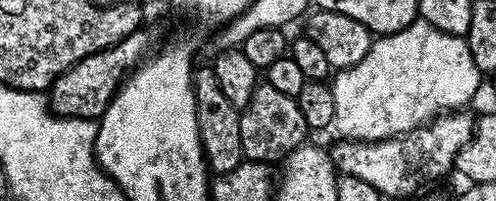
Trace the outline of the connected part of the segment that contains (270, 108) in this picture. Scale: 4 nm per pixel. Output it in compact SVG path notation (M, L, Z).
M266 83L257 84L256 90L250 95L250 103L246 103L246 107L240 110L240 126L242 151L249 161L279 162L299 145L305 144L310 136L308 124L302 111L298 111L295 97L282 95L282 91L277 91Z

